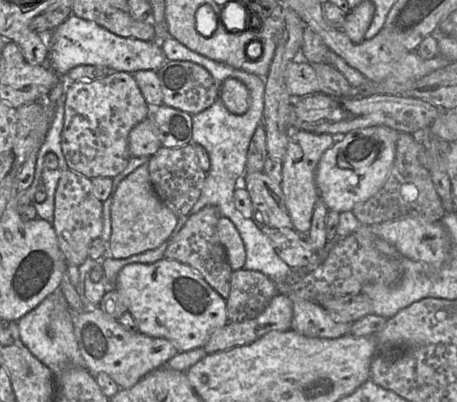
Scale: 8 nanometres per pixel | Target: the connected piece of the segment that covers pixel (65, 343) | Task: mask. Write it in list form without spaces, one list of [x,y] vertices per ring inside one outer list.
[[[58,293],[47,296],[38,306],[17,321],[19,336],[27,349],[56,375],[69,367],[86,368],[74,333],[73,319],[67,307],[60,305]]]

